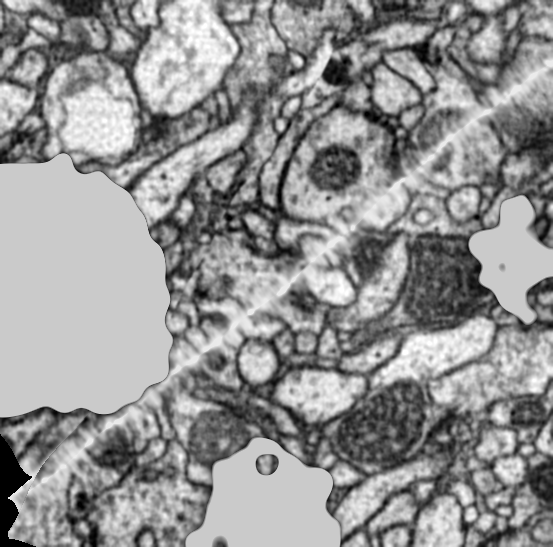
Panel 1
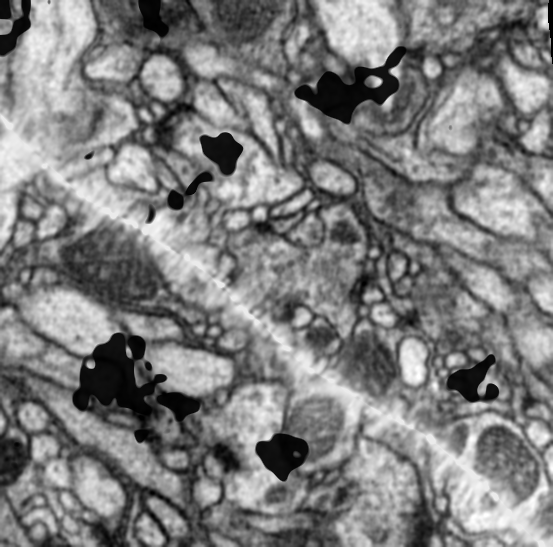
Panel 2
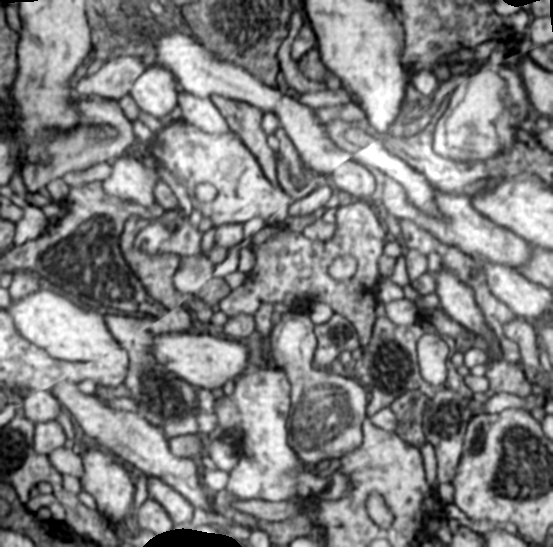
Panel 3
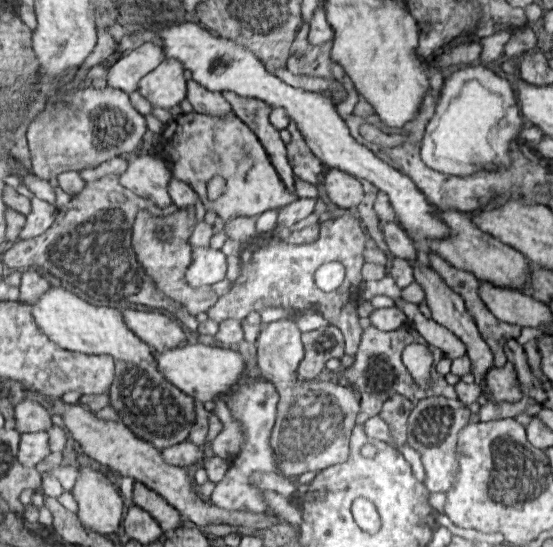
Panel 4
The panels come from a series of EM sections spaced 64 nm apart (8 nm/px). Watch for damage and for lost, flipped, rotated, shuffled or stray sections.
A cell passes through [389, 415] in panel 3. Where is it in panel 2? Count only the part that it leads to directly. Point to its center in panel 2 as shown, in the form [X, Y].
[376, 429]

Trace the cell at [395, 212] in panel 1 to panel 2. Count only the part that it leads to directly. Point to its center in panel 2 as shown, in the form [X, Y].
[134, 164]

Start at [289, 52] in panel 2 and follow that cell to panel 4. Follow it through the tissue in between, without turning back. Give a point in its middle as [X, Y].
[320, 32]

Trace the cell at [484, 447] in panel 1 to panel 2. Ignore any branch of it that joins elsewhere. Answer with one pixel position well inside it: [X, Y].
[33, 417]

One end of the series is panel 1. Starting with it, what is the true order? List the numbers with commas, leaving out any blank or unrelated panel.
1, 4, 3, 2

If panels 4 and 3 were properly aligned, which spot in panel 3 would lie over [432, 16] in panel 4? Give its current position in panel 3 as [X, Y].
[420, 24]

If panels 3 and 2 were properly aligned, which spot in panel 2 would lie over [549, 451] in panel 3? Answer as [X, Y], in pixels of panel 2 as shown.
[530, 453]

